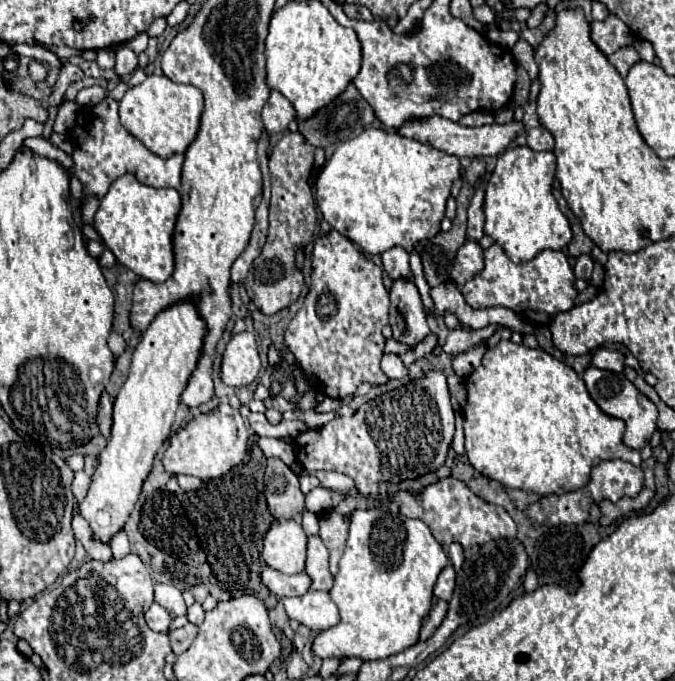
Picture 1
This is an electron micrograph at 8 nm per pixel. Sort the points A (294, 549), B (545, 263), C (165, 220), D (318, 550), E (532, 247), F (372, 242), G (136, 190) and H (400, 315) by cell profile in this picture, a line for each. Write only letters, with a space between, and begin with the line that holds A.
A
B
C G
D
E
F
H

